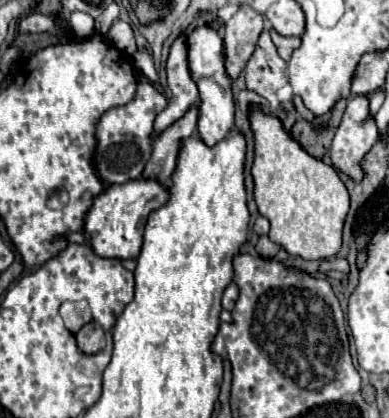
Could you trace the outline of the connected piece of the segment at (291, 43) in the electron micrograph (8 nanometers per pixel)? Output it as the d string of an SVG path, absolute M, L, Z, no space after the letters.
M271 29L271 37L273 37L273 43L277 47L277 53L287 61L291 57L291 53L299 47L299 37L285 37L285 35L279 35L275 29Z

